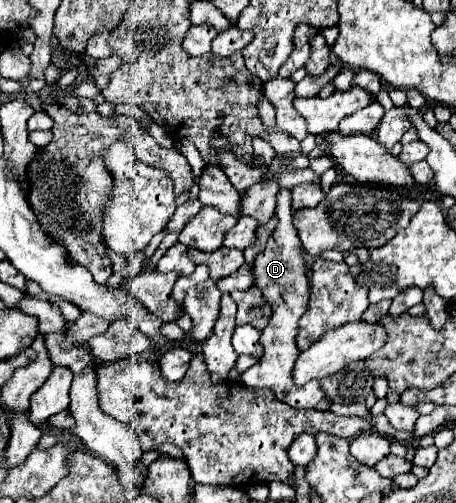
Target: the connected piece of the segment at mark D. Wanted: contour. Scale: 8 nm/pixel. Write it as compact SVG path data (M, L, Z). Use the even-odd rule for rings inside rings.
M281 188L277 192L277 226L271 232L265 250L255 256L253 262L253 278L255 286L263 292L265 302L271 304L273 316L267 324L267 328L261 332L261 346L263 346L263 356L255 366L251 366L243 376L241 384L247 388L271 388L275 396L293 406L293 408L317 408L317 410L327 410L331 400L321 392L318 380L311 380L302 387L294 387L291 380L291 370L293 370L293 360L297 360L297 322L301 314L305 312L305 304L309 302L309 280L307 280L307 270L305 270L305 260L301 252L301 242L297 236L297 230L293 226L293 210L291 210L291 194L287 188Z

